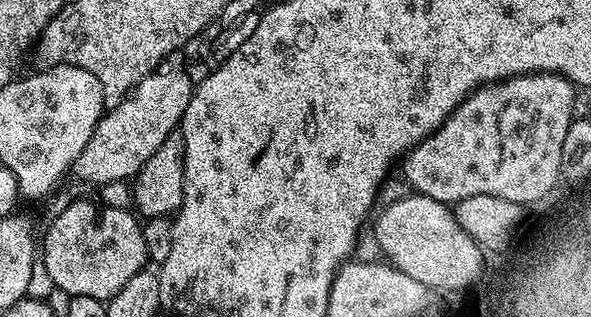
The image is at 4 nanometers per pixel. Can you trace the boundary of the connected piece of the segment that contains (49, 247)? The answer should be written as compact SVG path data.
M72 202L53 220L44 242L42 238L42 266L44 262L49 280L64 296L94 296L107 300L130 281L130 276L145 269L148 253L135 213L93 202Z

